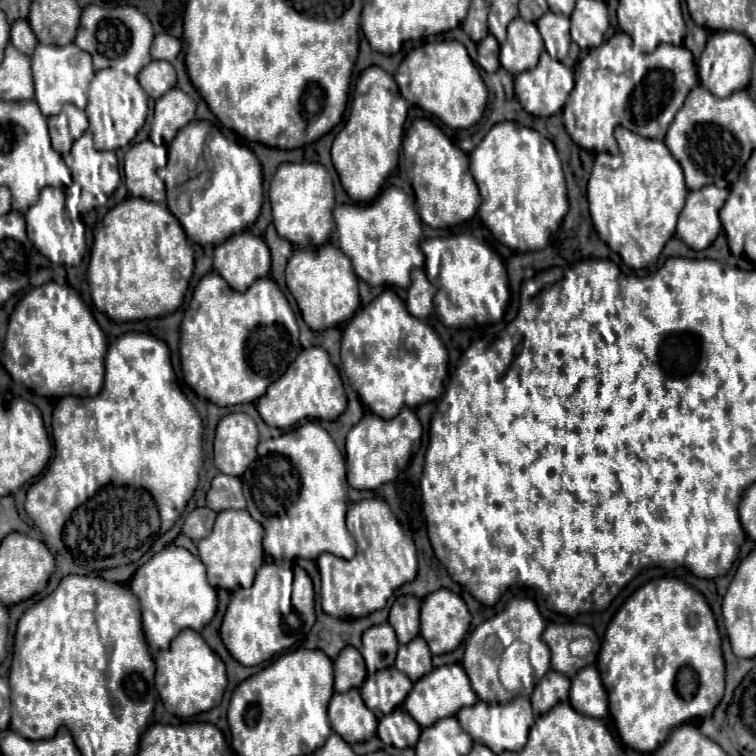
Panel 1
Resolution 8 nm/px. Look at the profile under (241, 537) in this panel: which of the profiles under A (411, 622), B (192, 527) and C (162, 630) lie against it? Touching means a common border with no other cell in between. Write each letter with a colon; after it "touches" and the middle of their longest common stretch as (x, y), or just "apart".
A: apart
B: touches (211, 529)
C: touches (206, 572)

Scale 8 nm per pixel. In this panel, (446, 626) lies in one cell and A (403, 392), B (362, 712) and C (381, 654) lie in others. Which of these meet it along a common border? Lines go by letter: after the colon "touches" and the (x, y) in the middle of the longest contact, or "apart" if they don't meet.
A: apart
B: apart
C: apart

